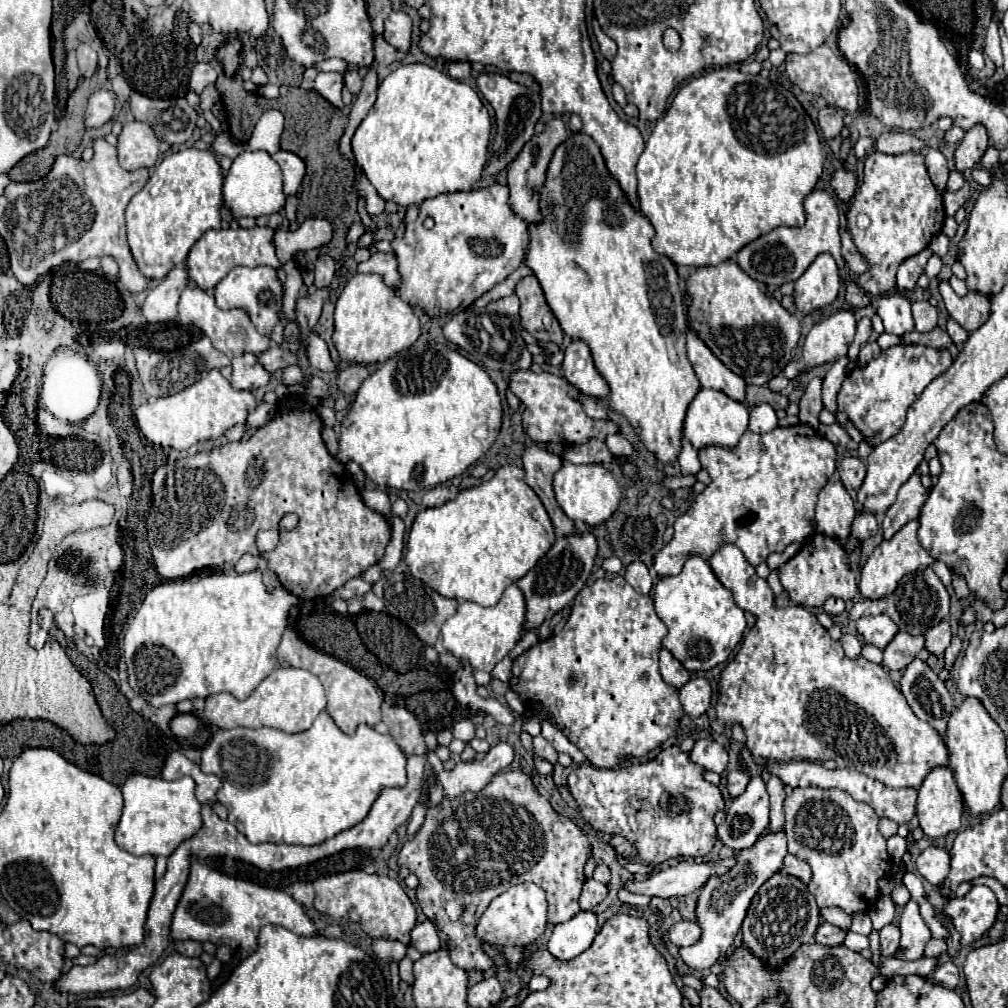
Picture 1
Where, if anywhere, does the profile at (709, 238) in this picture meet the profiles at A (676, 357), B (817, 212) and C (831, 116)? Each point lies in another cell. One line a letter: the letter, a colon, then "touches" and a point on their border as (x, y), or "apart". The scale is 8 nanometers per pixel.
A: touches (653, 239)
B: touches (780, 226)
C: touches (817, 130)

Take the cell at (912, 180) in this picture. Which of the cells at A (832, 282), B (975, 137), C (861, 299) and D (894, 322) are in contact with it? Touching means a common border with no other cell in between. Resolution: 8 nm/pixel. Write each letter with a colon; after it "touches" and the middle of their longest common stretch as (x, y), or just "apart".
A: apart
B: apart
C: touches (862, 288)
D: touches (887, 293)

